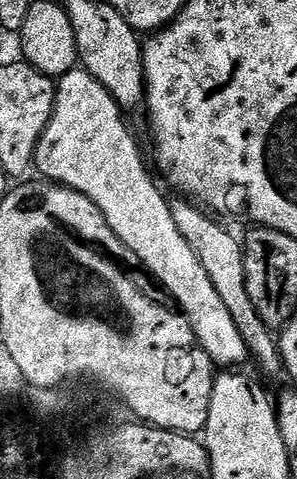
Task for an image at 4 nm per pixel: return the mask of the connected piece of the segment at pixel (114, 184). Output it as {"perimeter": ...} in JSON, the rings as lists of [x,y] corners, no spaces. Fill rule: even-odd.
{"perimeter":[[[76,68],[58,79],[55,91],[55,110],[51,114],[49,124],[41,136],[35,149],[34,169],[40,170],[42,177],[48,182],[67,186],[86,194],[99,211],[105,216],[109,228],[125,245],[134,252],[145,267],[146,273],[156,283],[159,282],[175,297],[174,305],[189,320],[201,348],[219,368],[239,368],[243,361],[248,361],[249,351],[241,332],[237,332],[237,324],[233,324],[233,316],[225,309],[217,288],[213,288],[213,280],[209,280],[209,272],[205,272],[205,264],[189,248],[185,236],[181,236],[177,224],[173,224],[171,202],[163,199],[161,191],[155,187],[147,166],[143,163],[143,154],[139,151],[139,142],[133,131],[127,127],[125,111],[110,92],[104,88],[87,70]]]}

